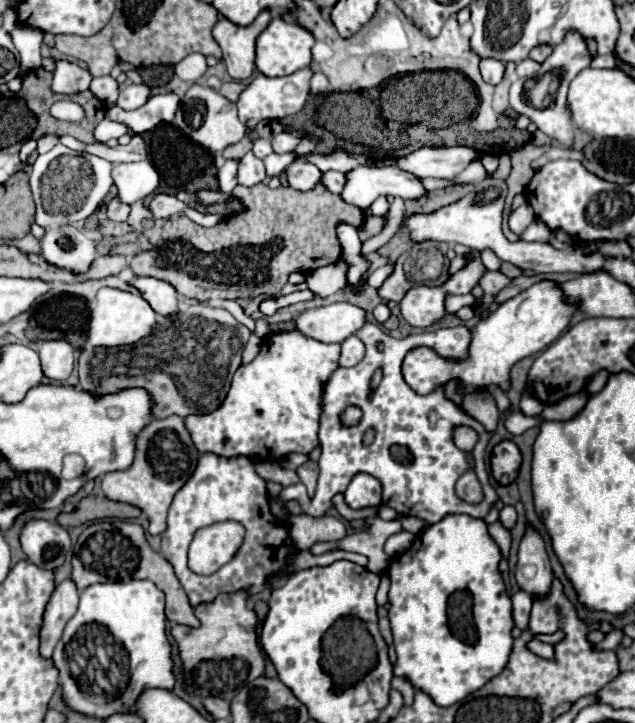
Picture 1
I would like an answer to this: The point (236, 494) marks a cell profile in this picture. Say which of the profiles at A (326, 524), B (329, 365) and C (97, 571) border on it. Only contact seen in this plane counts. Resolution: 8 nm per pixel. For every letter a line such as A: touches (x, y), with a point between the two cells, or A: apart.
A: touches (290, 538)
B: touches (226, 456)
C: touches (176, 577)

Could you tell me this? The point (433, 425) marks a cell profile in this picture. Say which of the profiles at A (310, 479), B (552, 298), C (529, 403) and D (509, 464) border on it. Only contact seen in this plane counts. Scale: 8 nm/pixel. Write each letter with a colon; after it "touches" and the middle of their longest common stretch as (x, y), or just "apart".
A: touches (316, 483)
B: touches (440, 355)
C: apart
D: touches (488, 466)

